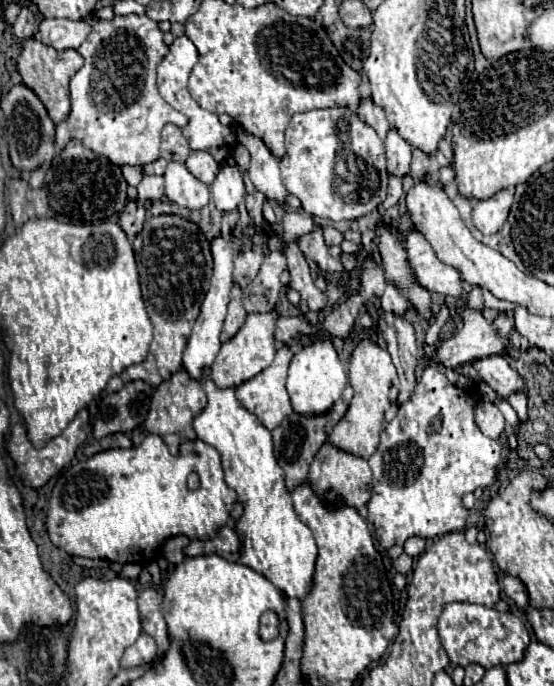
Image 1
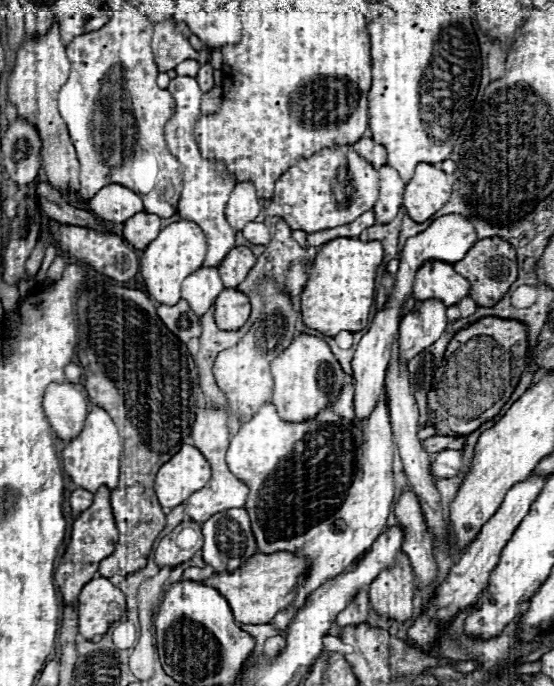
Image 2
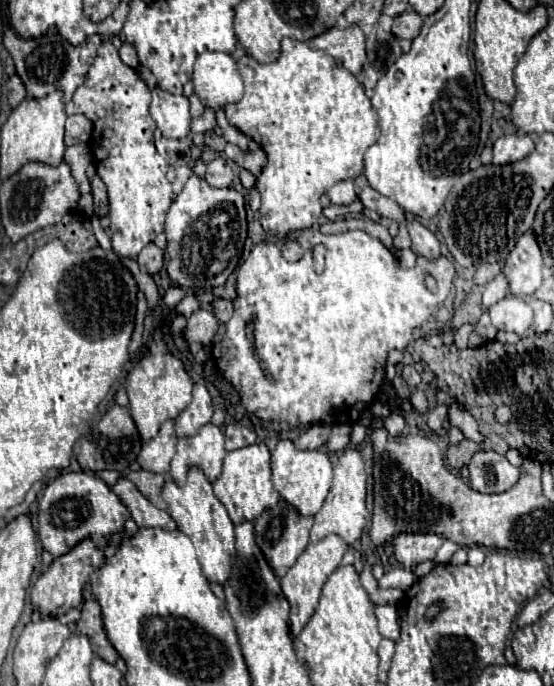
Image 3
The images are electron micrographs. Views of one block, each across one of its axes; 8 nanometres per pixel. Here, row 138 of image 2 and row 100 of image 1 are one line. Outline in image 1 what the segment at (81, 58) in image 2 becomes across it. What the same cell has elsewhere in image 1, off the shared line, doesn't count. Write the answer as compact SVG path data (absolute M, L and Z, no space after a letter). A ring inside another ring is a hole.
M146 14L114 16L112 20L98 20L92 24L92 32L78 48L84 58L84 66L70 80L72 112L68 114L68 126L72 138L78 138L86 148L106 156L116 166L144 166L160 158L160 130L166 124L176 124L178 128L188 124L188 118L174 110L156 88L156 66L166 56L166 50L164 32Z

